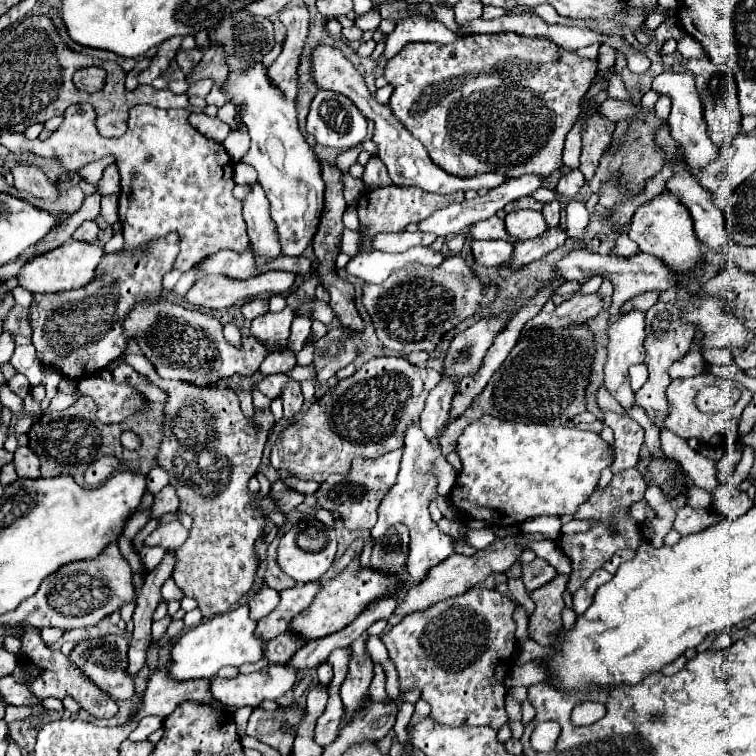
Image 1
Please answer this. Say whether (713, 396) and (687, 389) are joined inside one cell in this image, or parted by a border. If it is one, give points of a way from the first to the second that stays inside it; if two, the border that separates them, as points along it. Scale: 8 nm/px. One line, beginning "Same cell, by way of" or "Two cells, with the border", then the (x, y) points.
Two cells, with the border (701, 390), (700, 392), (698, 392), (698, 395), (696, 396), (696, 406), (698, 406), (698, 408), (700, 408), (703, 412), (719, 412)

